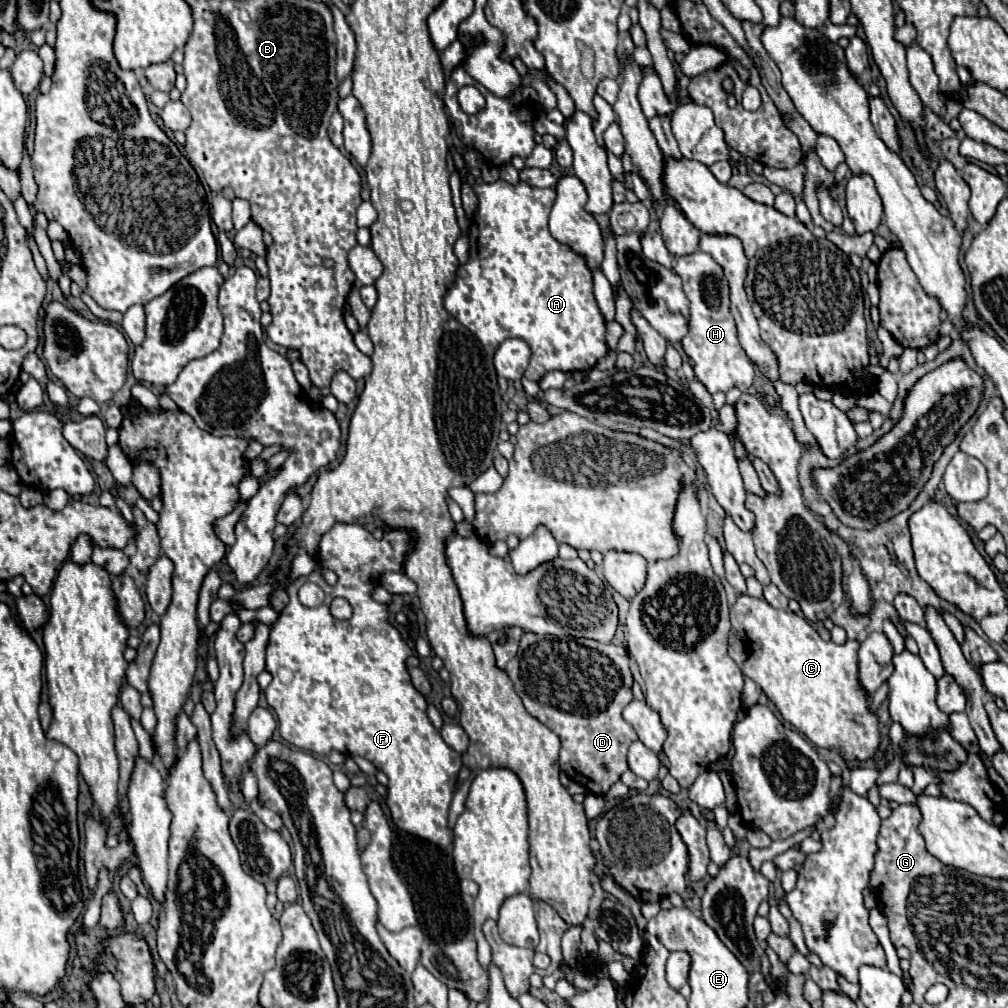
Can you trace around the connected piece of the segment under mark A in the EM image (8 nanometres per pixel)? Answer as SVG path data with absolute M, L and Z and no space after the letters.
M496 181L496 183L476 183L474 185L474 191L478 195L478 211L476 215L472 217L472 225L470 225L470 257L468 257L468 263L466 265L460 265L458 267L458 277L456 277L456 283L450 287L450 291L446 293L444 297L444 307L446 311L456 317L466 329L470 329L478 339L480 343L484 345L486 353L488 355L494 355L496 347L508 339L508 337L518 337L518 339L524 339L530 349L532 349L532 357L530 357L530 365L526 369L526 377L532 379L532 381L540 381L544 377L544 373L548 371L588 371L596 365L598 359L602 359L606 353L608 353L608 345L606 345L606 323L604 323L604 317L594 301L594 295L592 295L592 271L588 267L588 263L584 261L584 257L580 257L576 251L572 251L568 245L556 241L550 231L548 231L548 213L550 213L550 207L556 199L556 191L554 189L536 189L536 187L530 187L528 183L520 181L518 185L510 185L506 181Z

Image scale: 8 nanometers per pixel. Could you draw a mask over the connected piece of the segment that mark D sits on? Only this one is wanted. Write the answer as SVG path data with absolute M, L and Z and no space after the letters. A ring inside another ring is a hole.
M524 633L520 639L520 649L516 657L506 665L506 673L514 683L516 693L524 701L524 707L532 717L550 727L562 741L560 749L560 769L584 789L604 795L612 783L628 769L626 753L630 743L634 743L636 731L622 719L622 709L634 699L632 697L632 673L628 667L628 653L624 647L612 643L598 643L592 639L578 637L540 637L536 633ZM604 701L612 701L604 709Z

